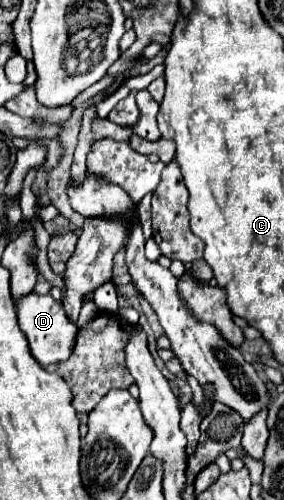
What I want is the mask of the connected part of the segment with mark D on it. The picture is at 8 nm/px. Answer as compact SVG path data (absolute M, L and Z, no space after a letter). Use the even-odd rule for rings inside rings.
M30 293L26 295L26 299L16 301L16 309L18 309L20 329L26 335L28 345L30 345L30 353L42 367L48 367L50 363L66 361L66 357L70 357L70 351L74 349L74 335L78 327L68 321L62 303L54 301L52 295Z

